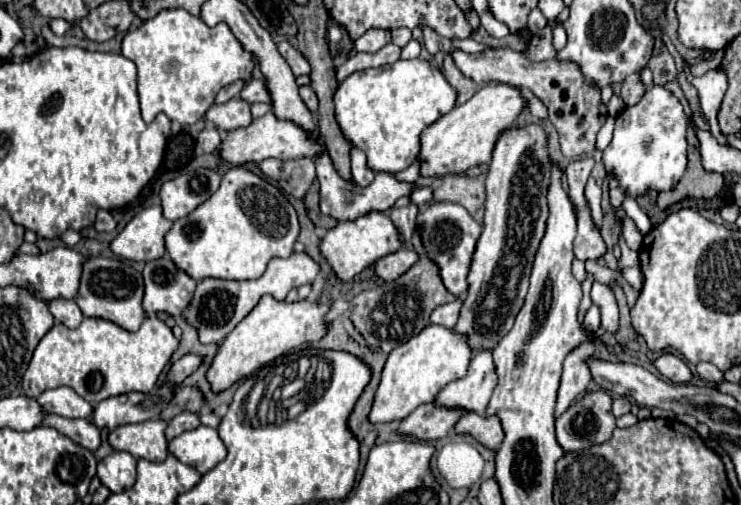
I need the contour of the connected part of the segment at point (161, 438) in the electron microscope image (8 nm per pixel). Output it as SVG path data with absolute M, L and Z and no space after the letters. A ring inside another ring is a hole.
M147 420L139 424L125 424L115 428L107 442L113 450L125 450L135 458L145 458L151 462L163 462L167 458L167 440L165 440L165 422Z

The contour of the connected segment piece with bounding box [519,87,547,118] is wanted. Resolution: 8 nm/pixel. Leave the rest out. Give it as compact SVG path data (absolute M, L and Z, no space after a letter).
M519 87L519 90L522 96L525 96L531 104L529 104L529 108L531 108L531 114L533 116L537 116L537 118L545 118L547 116L547 108L543 106L543 102L531 92L531 90L527 90L527 88Z

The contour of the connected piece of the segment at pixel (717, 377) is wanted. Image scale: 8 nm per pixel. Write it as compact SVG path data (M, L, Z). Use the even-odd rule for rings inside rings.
M699 362L696 366L696 372L709 386L711 383L720 382L724 379L724 373L709 362Z

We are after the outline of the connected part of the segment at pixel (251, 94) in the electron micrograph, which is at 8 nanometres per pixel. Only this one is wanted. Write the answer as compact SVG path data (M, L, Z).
M261 80L247 82L247 86L241 90L239 96L243 100L247 100L247 102L269 102L271 100L269 92L267 92L267 88L265 88L265 84Z

